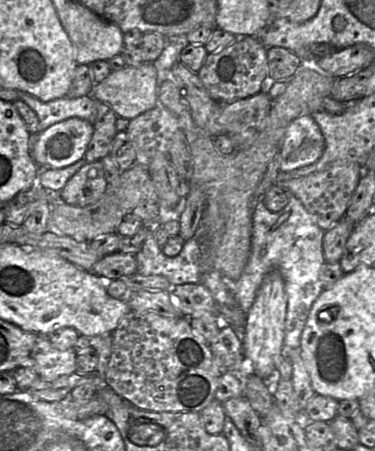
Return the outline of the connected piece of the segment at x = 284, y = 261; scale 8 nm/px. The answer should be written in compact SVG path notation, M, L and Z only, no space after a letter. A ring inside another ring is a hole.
M264 195L259 197L254 208L251 252L242 275L235 281L235 297L247 313L267 274L272 270L281 273L287 296L284 335L286 350L300 349L301 335L312 305L324 290L321 285L321 269L325 263L324 233L294 195L289 196L287 205L279 212L270 212L264 206Z

